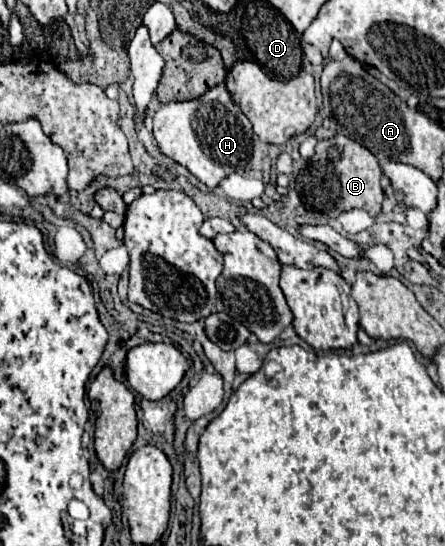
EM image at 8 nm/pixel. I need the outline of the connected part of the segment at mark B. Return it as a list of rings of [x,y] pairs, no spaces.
[[[335,134],[329,140],[317,142],[313,158],[309,158],[305,168],[297,176],[297,192],[305,206],[329,218],[337,218],[341,212],[351,208],[363,208],[371,216],[377,216],[385,198],[379,184],[381,174],[383,172],[377,158],[365,146],[343,134]]]

